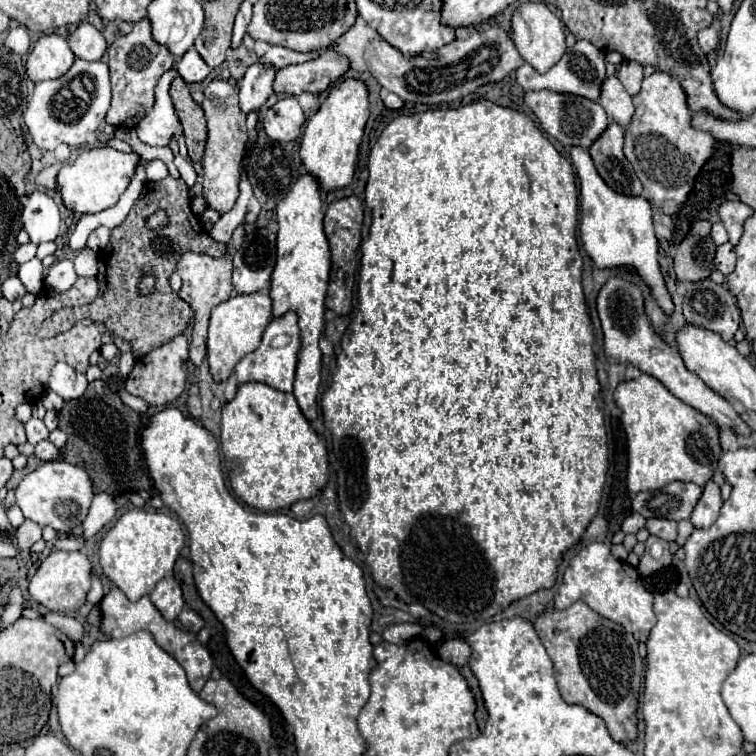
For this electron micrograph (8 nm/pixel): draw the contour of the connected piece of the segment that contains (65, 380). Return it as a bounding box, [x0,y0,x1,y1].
[49,362,87,400]

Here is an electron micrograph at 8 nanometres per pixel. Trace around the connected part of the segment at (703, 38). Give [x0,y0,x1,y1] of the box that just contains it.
[697,26,719,54]

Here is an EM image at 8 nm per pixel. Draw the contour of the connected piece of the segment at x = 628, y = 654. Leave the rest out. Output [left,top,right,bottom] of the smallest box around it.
[535,602,645,742]

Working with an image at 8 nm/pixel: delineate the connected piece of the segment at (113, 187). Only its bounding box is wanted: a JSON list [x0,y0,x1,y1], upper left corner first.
[57,146,139,216]

